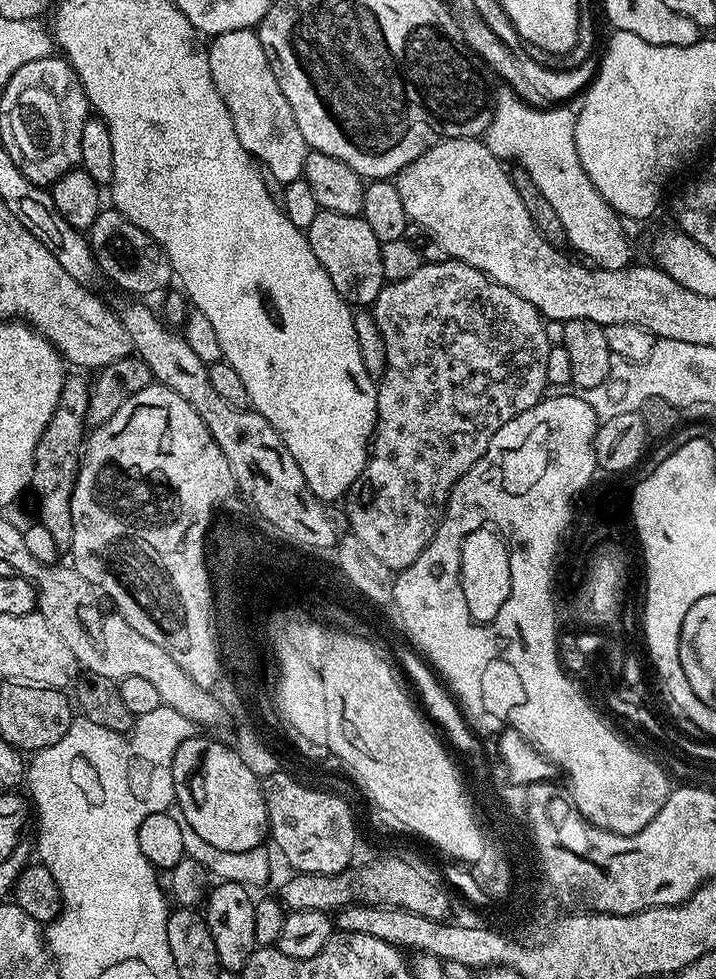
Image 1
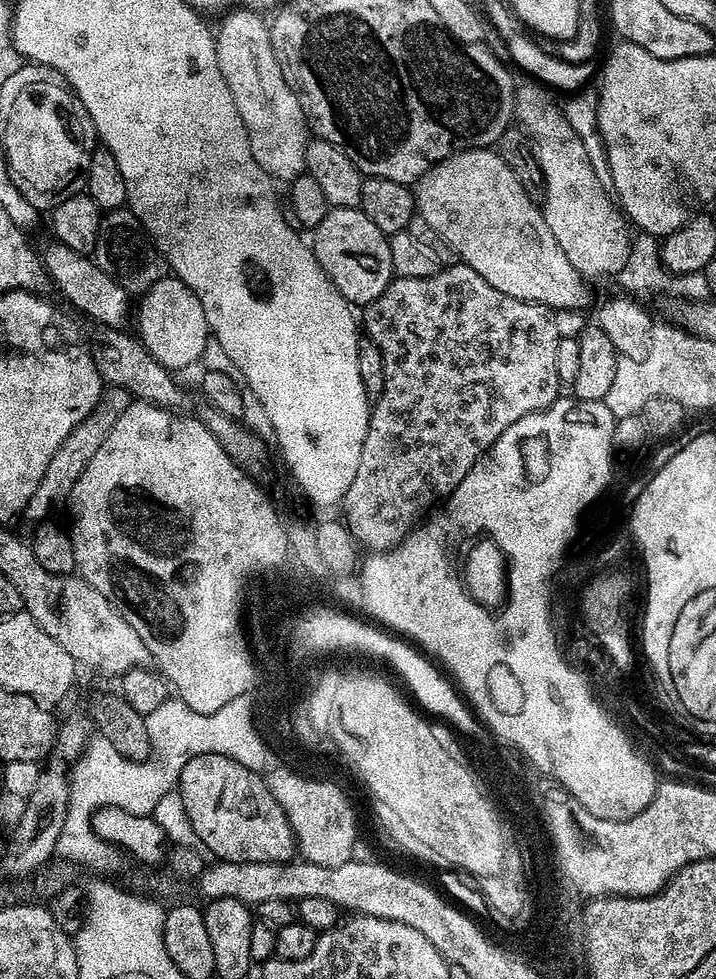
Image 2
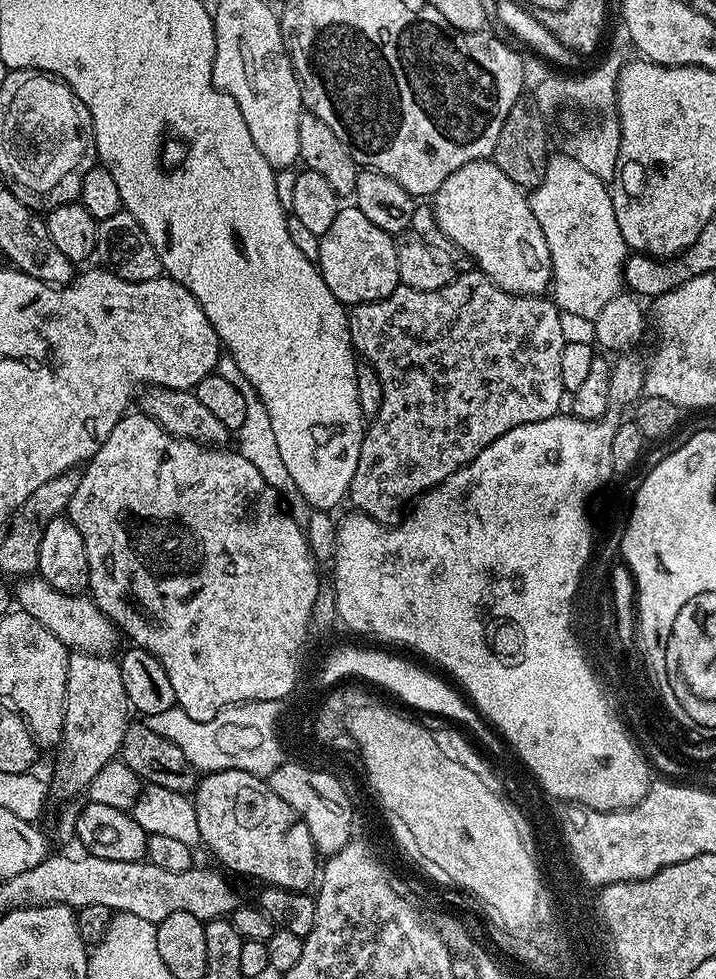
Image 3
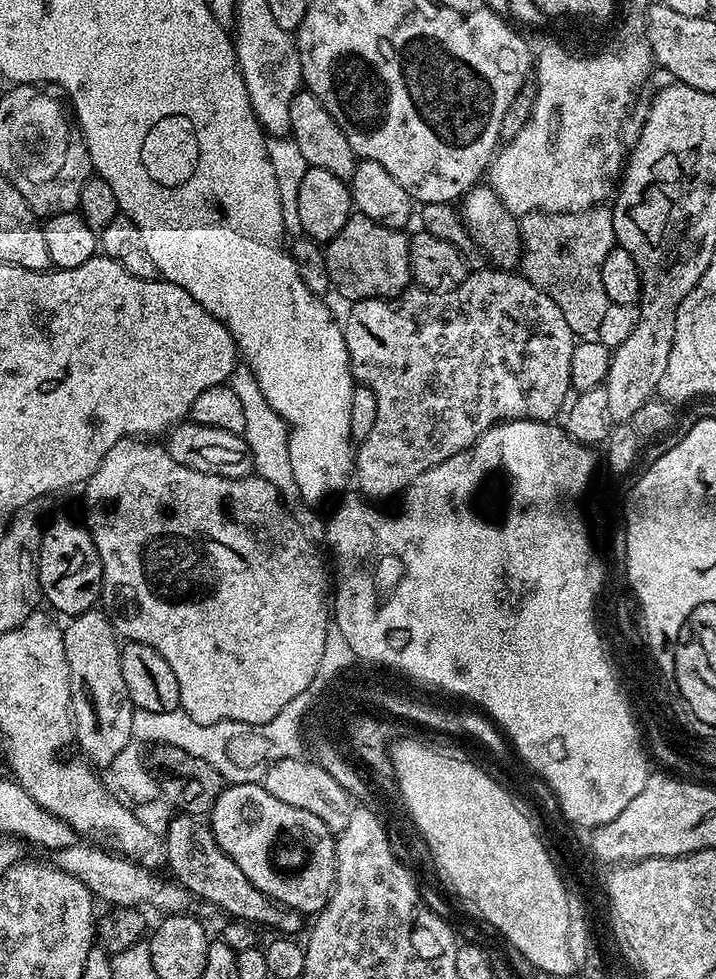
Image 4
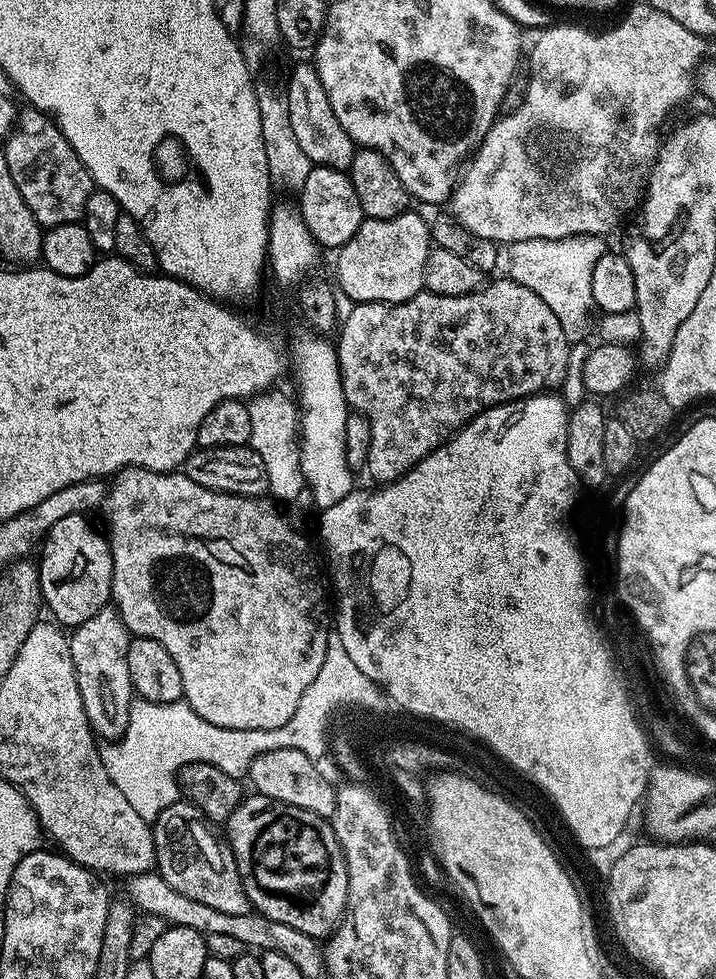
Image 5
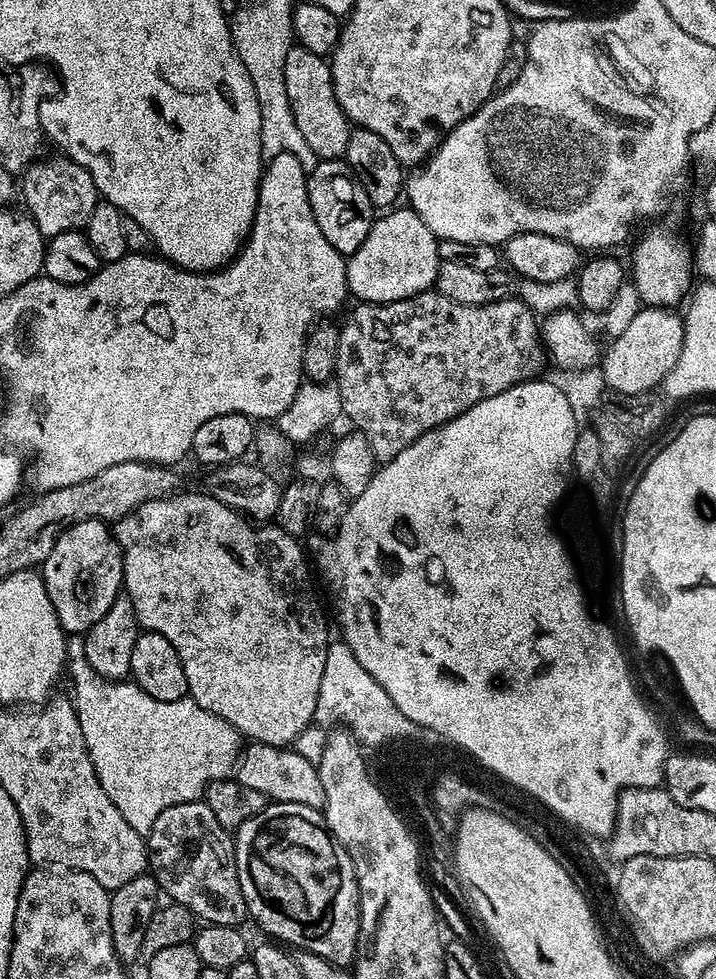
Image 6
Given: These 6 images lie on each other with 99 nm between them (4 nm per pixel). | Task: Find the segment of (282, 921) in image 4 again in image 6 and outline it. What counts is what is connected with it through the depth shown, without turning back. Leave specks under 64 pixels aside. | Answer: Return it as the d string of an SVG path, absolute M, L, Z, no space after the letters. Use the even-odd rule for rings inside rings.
M203 799L169 806L146 835L148 868L169 901L186 906L197 921L231 928L249 919L234 867L234 840Z

